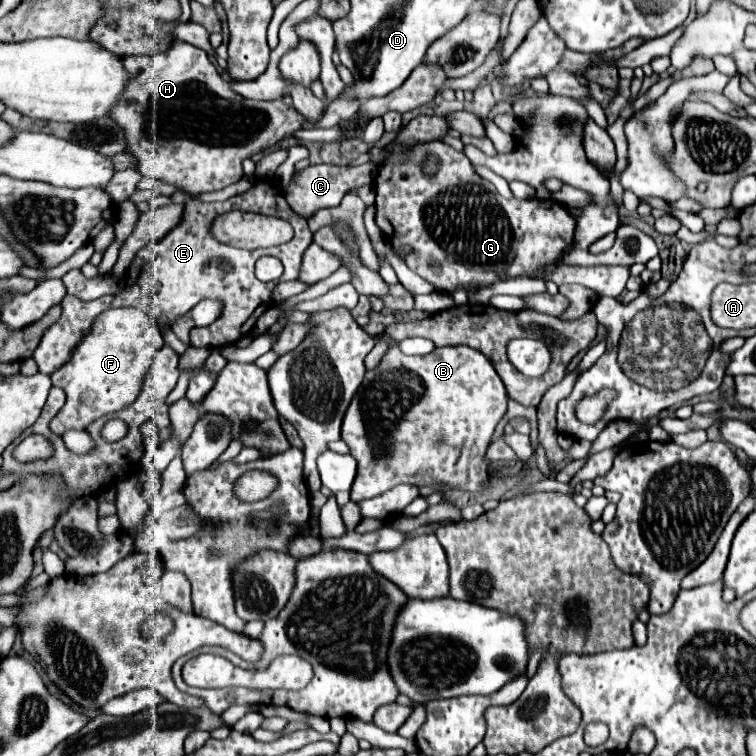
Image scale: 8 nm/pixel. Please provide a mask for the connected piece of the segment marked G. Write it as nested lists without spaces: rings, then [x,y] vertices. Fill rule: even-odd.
[[[441,140],[417,142],[409,146],[411,154],[397,156],[397,160],[379,166],[375,176],[375,194],[377,194],[377,226],[389,238],[395,250],[409,246],[411,252],[405,254],[405,264],[419,274],[421,278],[433,282],[439,290],[451,292],[455,284],[483,288],[507,276],[533,274],[539,268],[559,262],[563,252],[571,246],[575,232],[575,218],[555,200],[505,200],[499,196],[495,186],[483,180],[475,170],[469,158],[463,152],[457,152]],[[425,154],[435,154],[441,158],[441,170],[437,178],[425,178],[421,174],[421,162]],[[431,262],[441,264],[441,270],[435,272]]]

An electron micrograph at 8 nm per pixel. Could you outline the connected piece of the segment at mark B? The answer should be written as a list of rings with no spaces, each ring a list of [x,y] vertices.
[[[391,342],[391,348],[381,364],[365,374],[365,380],[343,418],[341,440],[349,446],[351,456],[357,460],[351,500],[363,502],[399,484],[423,488],[445,482],[451,490],[483,490],[489,466],[485,462],[485,452],[491,442],[493,428],[505,414],[505,406],[505,386],[491,360],[479,350],[469,346],[447,346],[435,348],[425,356],[407,356],[399,352],[395,342]]]

